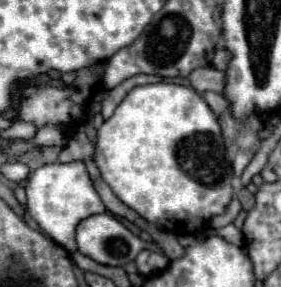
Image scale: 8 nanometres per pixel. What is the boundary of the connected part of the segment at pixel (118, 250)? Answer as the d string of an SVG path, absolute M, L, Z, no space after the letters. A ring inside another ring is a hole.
M102 213L102 215L92 215L84 221L80 221L78 229L76 229L76 243L78 243L78 251L90 259L94 259L96 263L102 265L110 265L110 267L124 267L130 261L134 261L134 257L142 251L148 249L150 243L136 237L128 227L122 225L122 221L118 217L114 217L112 213Z

